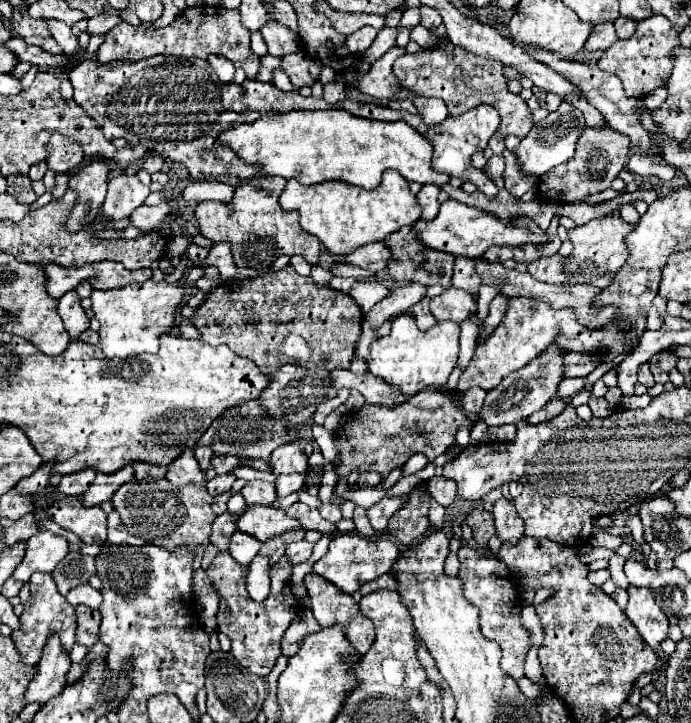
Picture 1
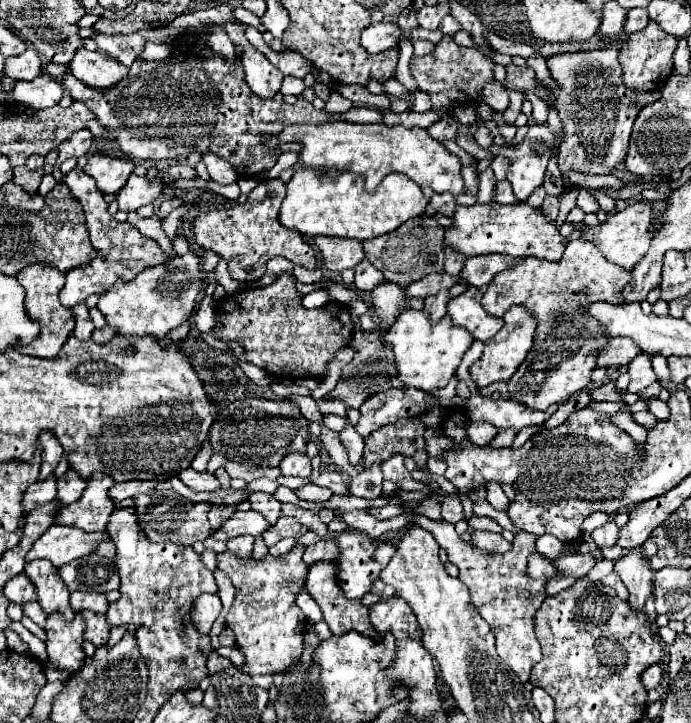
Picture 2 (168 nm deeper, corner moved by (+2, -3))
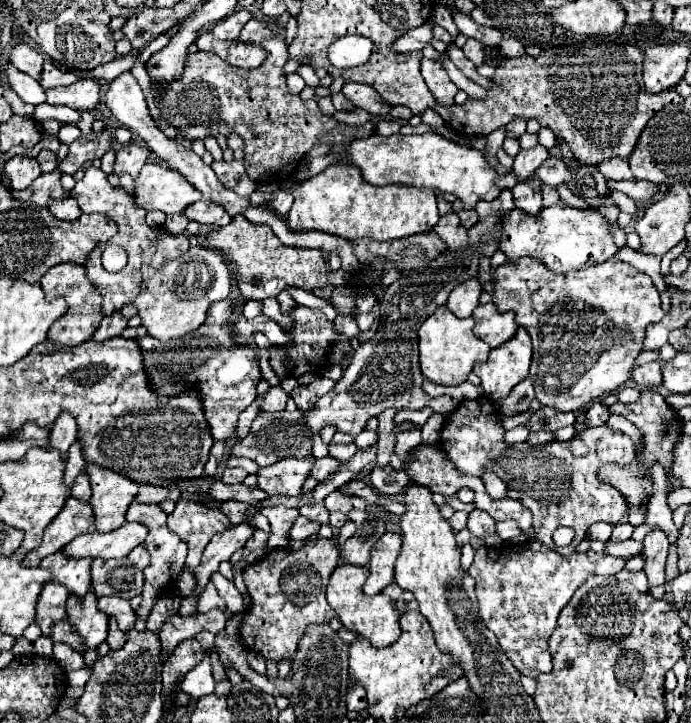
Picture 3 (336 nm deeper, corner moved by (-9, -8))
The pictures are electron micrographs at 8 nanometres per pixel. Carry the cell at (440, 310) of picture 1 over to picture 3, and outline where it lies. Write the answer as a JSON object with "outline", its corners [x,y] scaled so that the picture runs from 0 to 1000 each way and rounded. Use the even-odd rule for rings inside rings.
{"outline":[[[713,418],[693,420],[685,432],[687,465],[705,473],[711,481],[719,481],[740,470],[748,459],[745,432],[722,432]]]}

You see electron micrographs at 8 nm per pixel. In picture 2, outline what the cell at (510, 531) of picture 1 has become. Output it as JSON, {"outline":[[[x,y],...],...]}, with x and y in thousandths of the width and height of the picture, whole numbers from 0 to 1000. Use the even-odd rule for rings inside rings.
{"outline":[[[706,668],[703,676],[706,676],[706,687],[703,687],[706,696],[709,696],[715,704],[721,704],[721,707],[735,707],[738,693],[735,693],[735,687],[729,685],[726,674],[724,674],[721,668]]]}

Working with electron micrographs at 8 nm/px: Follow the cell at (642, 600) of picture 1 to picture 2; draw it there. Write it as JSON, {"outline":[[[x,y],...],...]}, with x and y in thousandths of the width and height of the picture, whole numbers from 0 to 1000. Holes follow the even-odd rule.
{"outline":[[[920,757],[912,765],[906,765],[900,773],[894,773],[889,781],[889,790],[897,795],[900,806],[909,812],[912,842],[920,848],[929,845],[935,828],[941,828],[946,817],[944,812],[946,793],[929,768],[929,757]]]}

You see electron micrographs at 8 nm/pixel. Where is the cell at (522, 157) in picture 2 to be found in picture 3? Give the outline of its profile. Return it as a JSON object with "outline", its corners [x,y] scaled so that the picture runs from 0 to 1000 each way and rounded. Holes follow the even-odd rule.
{"outline":[[[771,241],[768,249],[763,252],[748,252],[748,257],[742,260],[742,277],[745,277],[745,288],[751,288],[754,293],[774,299],[783,290],[783,249]]]}

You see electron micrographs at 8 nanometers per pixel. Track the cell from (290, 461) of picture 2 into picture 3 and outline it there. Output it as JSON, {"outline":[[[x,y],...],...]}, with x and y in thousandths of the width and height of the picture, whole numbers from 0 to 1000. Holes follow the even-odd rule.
{"outline":[[[470,631],[470,633],[465,633],[465,636],[456,639],[456,645],[453,645],[453,650],[450,650],[450,658],[453,658],[456,664],[467,667],[476,656],[488,653],[491,645],[493,645],[491,636],[485,636],[485,633],[479,633],[479,631]]]}

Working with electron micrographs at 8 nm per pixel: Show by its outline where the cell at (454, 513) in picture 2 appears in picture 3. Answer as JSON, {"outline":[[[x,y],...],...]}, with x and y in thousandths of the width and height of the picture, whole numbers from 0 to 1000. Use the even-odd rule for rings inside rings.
{"outline":[[[685,705],[679,711],[679,722],[676,722],[676,730],[682,733],[685,741],[708,741],[708,739],[716,739],[716,719],[708,714],[708,711],[699,711],[699,705]]]}

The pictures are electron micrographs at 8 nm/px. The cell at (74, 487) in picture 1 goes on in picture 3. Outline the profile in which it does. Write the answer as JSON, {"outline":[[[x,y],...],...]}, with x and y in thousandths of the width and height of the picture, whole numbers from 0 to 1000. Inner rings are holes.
{"outline":[[[117,656],[111,664],[109,664],[109,669],[103,672],[103,683],[109,686],[109,689],[114,689],[114,692],[132,692],[132,669],[129,669],[129,661],[126,661],[126,656]]]}

